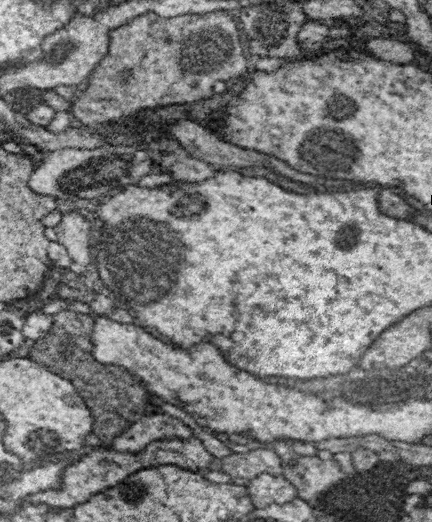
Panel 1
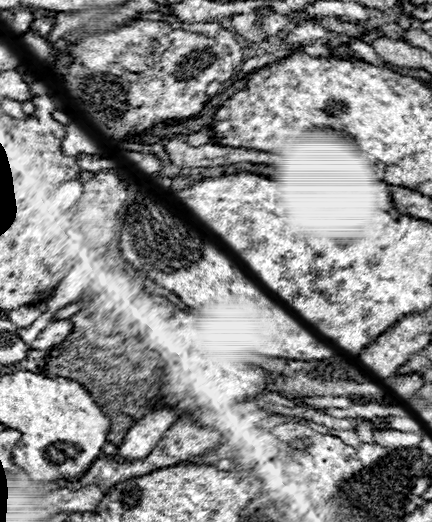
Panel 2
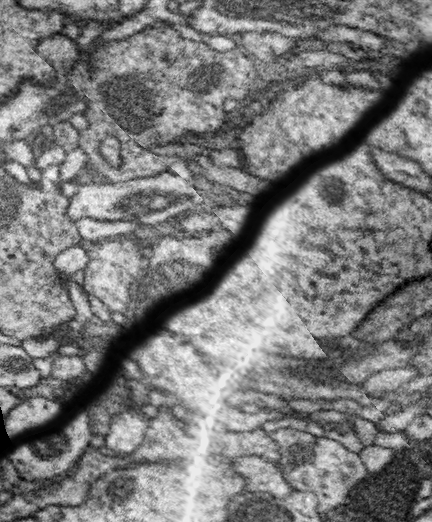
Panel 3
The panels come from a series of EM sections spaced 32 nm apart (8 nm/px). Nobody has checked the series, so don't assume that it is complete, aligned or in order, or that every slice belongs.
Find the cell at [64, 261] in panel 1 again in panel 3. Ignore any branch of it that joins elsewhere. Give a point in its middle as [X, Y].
[101, 311]

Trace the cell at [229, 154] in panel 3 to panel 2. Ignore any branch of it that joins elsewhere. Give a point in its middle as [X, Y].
[205, 136]

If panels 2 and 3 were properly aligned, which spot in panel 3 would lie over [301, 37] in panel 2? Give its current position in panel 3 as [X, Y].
[312, 62]

